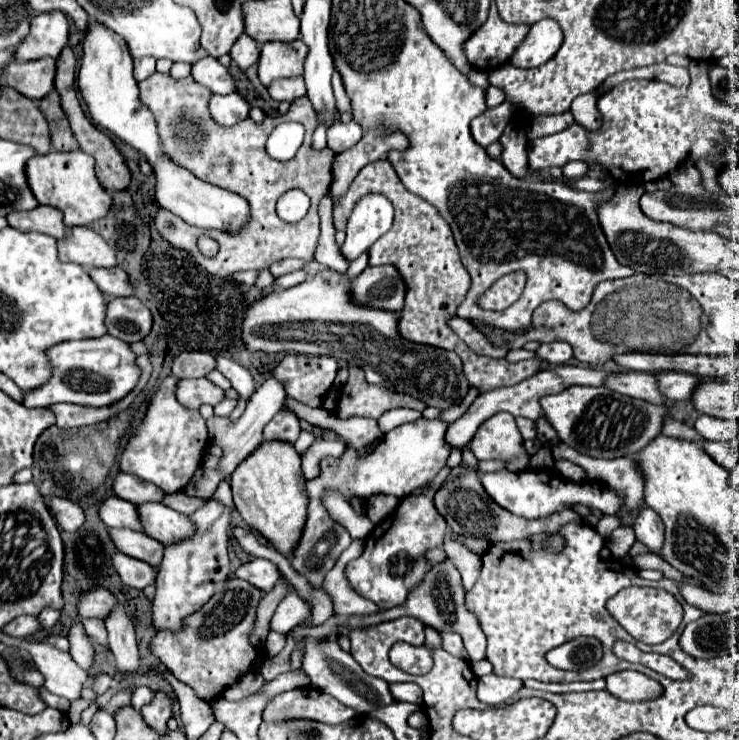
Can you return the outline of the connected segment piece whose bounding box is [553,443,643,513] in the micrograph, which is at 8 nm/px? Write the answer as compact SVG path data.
M559 443L553 447L555 461L571 461L575 465L581 465L585 469L589 479L599 479L613 491L623 493L623 507L621 511L637 511L643 507L643 477L637 469L637 463L631 461L631 457L613 459L611 463L607 459L595 459L589 455L583 455L575 451L573 447L567 447L565 443Z

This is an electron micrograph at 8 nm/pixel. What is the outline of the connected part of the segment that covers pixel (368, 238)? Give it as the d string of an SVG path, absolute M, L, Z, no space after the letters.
M369 193L359 199L347 219L347 239L341 247L343 255L353 261L369 249L393 223L393 205L385 195Z

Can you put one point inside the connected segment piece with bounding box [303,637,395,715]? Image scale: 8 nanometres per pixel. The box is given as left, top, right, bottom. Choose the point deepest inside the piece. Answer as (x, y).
(330, 669)

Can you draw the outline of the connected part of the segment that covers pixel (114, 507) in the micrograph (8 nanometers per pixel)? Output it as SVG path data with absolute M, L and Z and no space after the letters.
M109 497L107 501L103 501L99 507L99 515L107 527L127 527L133 531L143 531L137 507L119 497Z

